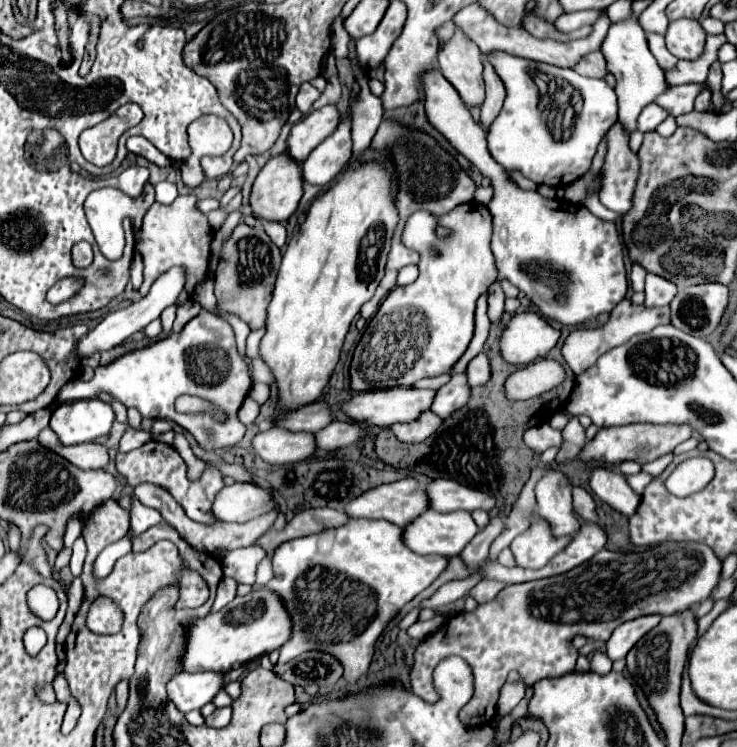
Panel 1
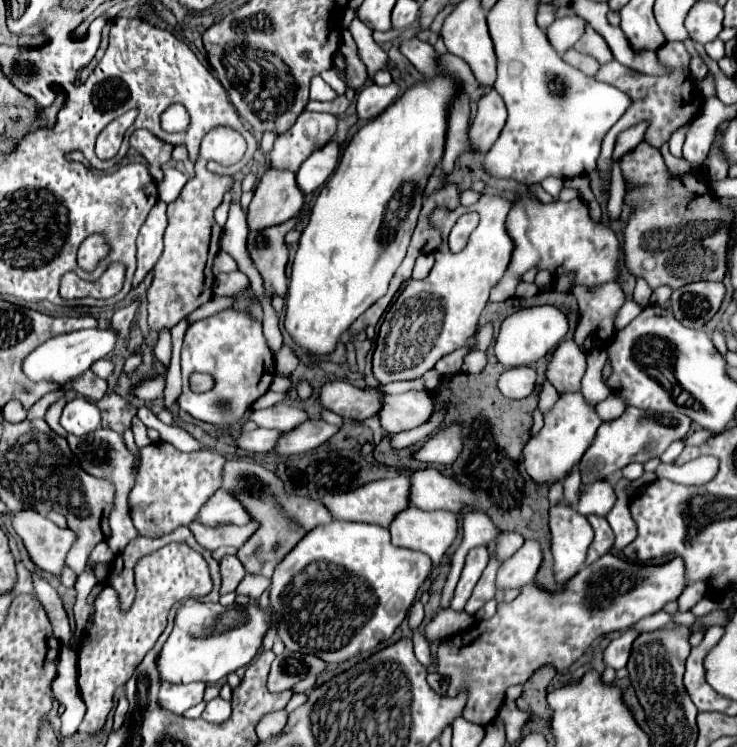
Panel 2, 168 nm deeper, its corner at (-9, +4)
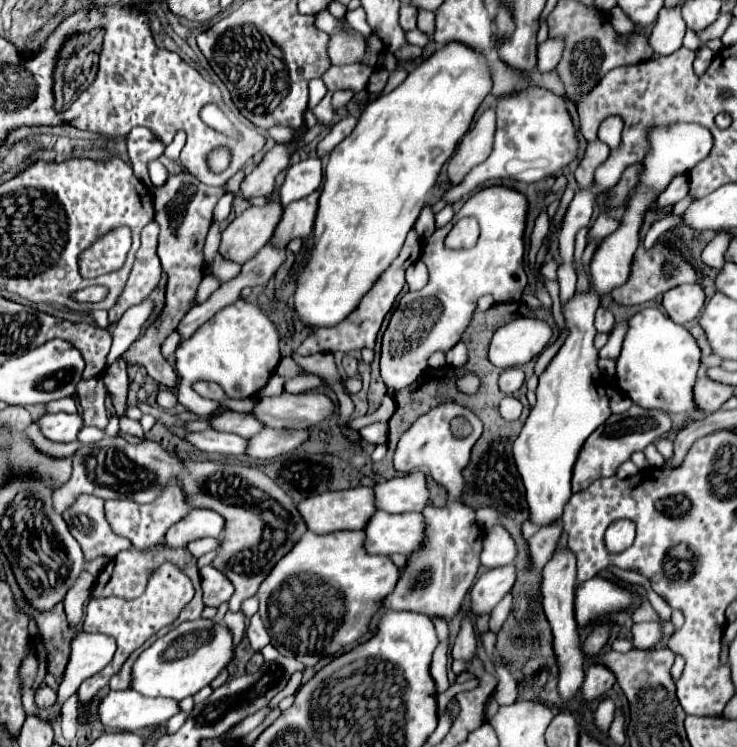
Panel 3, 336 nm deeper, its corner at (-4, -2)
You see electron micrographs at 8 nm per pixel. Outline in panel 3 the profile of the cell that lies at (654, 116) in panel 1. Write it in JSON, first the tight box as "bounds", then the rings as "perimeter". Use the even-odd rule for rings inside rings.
{"bounds":[599,117,623,149],"perimeter":[[[607,117],[607,119],[603,119],[603,123],[605,125],[599,125],[599,139],[615,149],[619,145],[623,123],[619,121],[619,117]]]}

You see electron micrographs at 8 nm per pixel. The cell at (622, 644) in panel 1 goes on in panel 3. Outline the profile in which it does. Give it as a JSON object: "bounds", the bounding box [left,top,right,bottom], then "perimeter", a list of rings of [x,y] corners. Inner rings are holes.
{"bounds":[581,665,615,703],"perimeter":[[[589,665],[589,671],[585,673],[585,681],[581,687],[581,695],[587,703],[597,701],[613,687],[613,683],[615,675],[611,675],[609,669],[605,669],[603,665]]]}

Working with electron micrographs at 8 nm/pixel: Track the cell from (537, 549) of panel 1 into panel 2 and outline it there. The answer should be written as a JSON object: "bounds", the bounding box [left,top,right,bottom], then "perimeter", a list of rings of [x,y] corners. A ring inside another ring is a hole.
{"bounds":[496,539,544,589],"perimeter":[[[532,539],[524,541],[524,545],[500,565],[496,585],[500,589],[508,589],[508,587],[524,587],[532,583],[542,565],[542,559],[544,553],[540,541],[532,541]]]}

